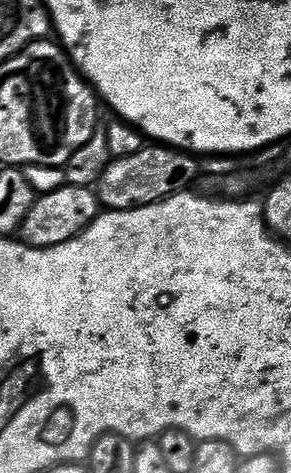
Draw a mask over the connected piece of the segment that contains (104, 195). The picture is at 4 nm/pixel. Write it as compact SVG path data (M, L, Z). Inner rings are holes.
M145 146L130 158L113 158L106 174L94 186L101 205L109 212L134 210L162 202L180 192L189 191L200 176L200 164L195 155L179 148Z

